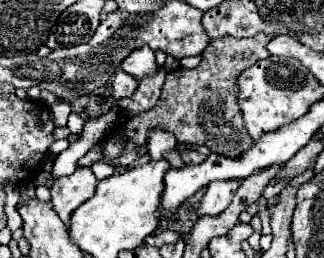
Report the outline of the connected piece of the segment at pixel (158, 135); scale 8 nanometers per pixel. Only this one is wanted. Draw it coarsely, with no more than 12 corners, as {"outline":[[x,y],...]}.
{"outline":[[155,126],[149,130],[145,146],[151,160],[173,150],[171,132]]}

